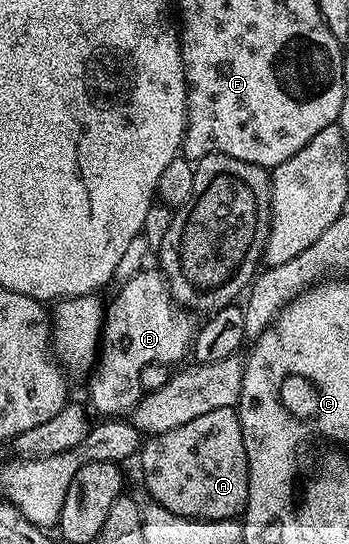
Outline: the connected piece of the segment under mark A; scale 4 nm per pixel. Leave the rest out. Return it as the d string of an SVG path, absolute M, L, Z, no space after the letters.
M233 407L214 408L214 412L205 412L203 416L197 416L195 420L190 420L170 432L149 437L147 441L143 443L138 455L138 463L139 462L140 470L144 473L144 486L148 489L149 496L152 497L149 499L151 499L155 505L166 508L166 512L174 512L183 518L203 518L206 522L226 520L227 518L239 519L244 513L244 509L248 503L248 461L246 460L246 444L242 440L240 416Z

